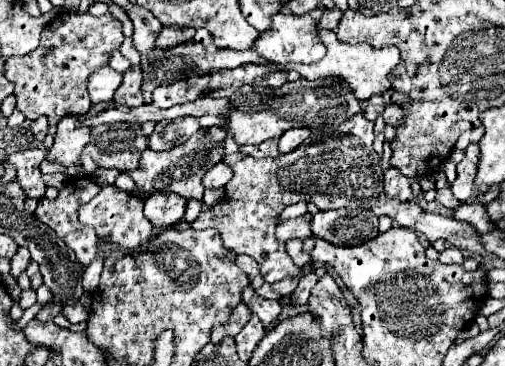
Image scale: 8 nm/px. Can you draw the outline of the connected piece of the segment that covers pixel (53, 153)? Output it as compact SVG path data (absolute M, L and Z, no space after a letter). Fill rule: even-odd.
M98 103L98 105L92 105L90 111L86 115L82 115L80 119L78 117L66 117L66 119L62 119L58 123L54 145L48 151L48 161L56 161L56 163L60 163L64 167L80 163L80 153L90 143L92 129L90 127L80 127L78 123L84 121L84 119L88 119L88 117L98 115L106 107L108 107L106 103Z

